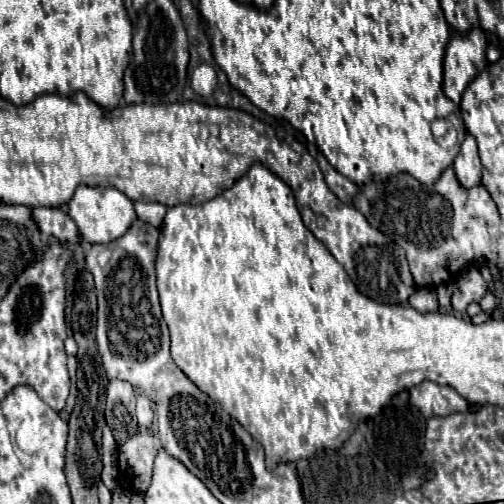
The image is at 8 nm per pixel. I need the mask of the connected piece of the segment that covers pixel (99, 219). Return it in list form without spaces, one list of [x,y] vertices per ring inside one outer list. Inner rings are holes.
[[[79,185],[73,199],[69,201],[69,215],[73,221],[79,225],[79,233],[83,241],[95,245],[95,243],[109,243],[115,241],[117,237],[123,237],[131,223],[137,219],[133,201],[123,195],[115,187],[89,187],[89,185]]]

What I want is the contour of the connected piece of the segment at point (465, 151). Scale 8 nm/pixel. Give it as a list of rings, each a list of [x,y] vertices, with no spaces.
[[[471,135],[465,137],[461,151],[459,151],[459,155],[453,163],[453,169],[455,169],[457,181],[459,181],[461,187],[471,189],[471,187],[477,187],[481,183],[483,165],[481,165],[481,159],[479,159],[479,153],[477,153],[477,143],[473,141]]]

